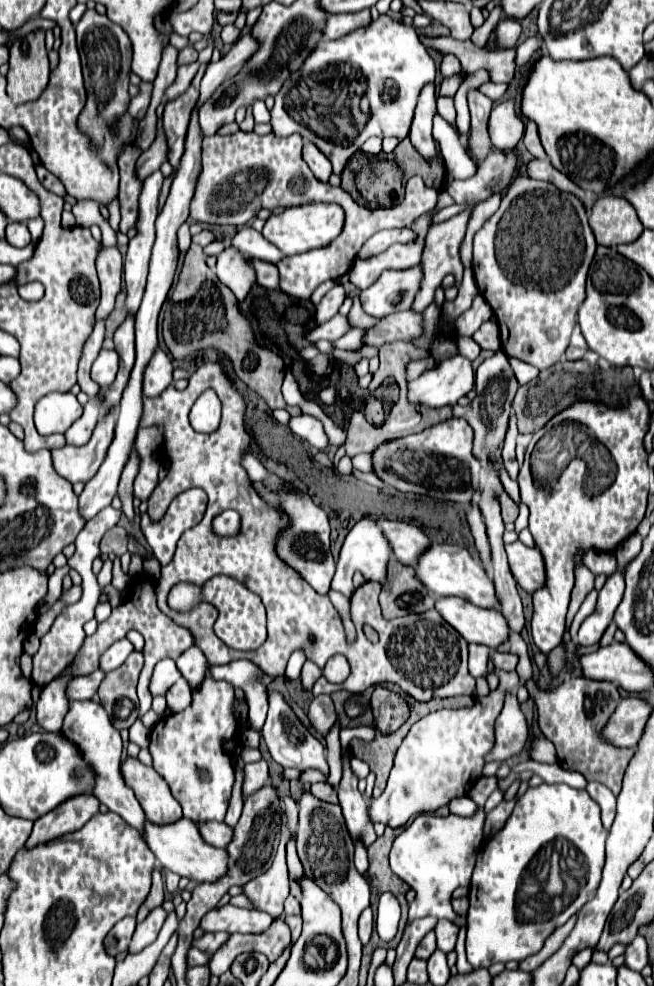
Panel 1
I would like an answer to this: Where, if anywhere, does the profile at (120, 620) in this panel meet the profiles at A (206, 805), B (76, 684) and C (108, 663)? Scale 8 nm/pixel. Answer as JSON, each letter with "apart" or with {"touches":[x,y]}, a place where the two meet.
{"A":{"touches":[149,738]},"B":{"touches":[85,674]},"C":{"touches":[105,650]}}

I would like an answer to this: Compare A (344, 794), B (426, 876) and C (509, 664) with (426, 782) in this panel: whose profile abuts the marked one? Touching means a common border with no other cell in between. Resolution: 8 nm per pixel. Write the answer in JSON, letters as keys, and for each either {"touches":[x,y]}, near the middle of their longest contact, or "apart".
{"A":{"touches":[368,814]},"B":{"touches":[473,785]},"C":{"touches":[506,670]}}

